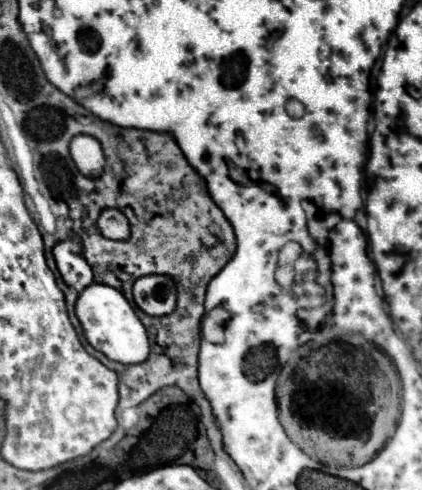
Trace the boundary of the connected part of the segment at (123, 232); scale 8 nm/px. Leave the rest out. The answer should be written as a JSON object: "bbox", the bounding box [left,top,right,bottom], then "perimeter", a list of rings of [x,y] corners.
{"bbox":[97,208,131,240],"perimeter":[[[115,208],[101,212],[97,220],[97,228],[105,238],[111,238],[111,240],[129,240],[131,236],[129,220],[121,210],[115,210]]]}

